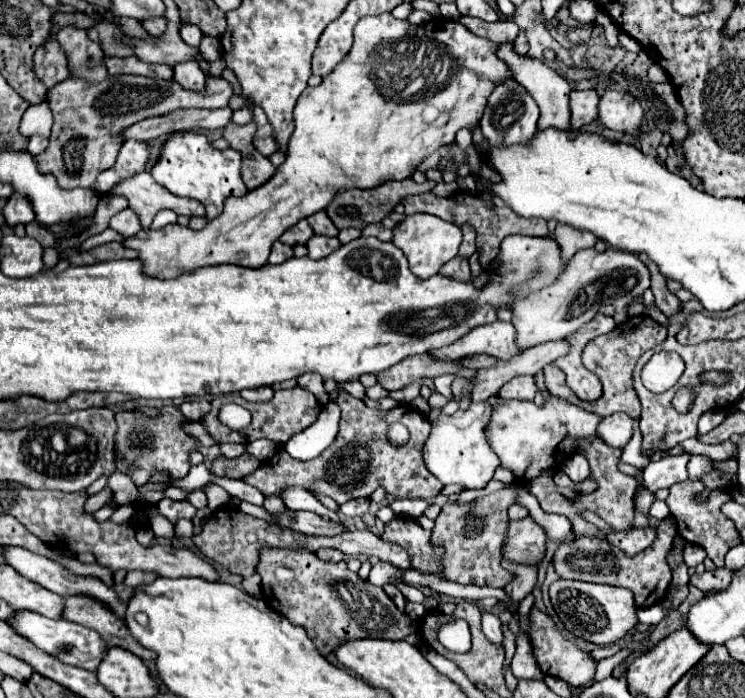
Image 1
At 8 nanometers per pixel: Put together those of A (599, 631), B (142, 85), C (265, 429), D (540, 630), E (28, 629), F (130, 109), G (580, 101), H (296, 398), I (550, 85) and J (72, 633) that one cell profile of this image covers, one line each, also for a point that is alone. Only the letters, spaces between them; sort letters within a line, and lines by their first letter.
A
B F
C H
D
E J
G
I

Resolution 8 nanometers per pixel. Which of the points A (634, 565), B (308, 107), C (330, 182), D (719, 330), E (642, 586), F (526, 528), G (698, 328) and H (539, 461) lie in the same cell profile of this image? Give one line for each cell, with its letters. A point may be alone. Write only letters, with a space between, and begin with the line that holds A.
A E
B C
D G
F
H

